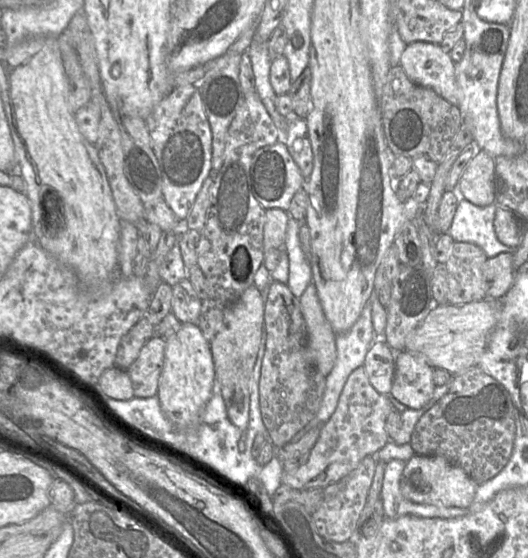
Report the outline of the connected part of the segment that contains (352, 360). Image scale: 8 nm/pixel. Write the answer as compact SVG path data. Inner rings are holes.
M368 302L358 320L347 331L338 333L336 336L336 360L331 372L326 376L326 386L322 399L321 406L316 416L299 432L297 432L291 439L291 442L298 442L307 432L317 426L322 426L334 413L339 397L349 375L357 368L363 367L365 356L374 340L375 332L372 321L372 306Z

